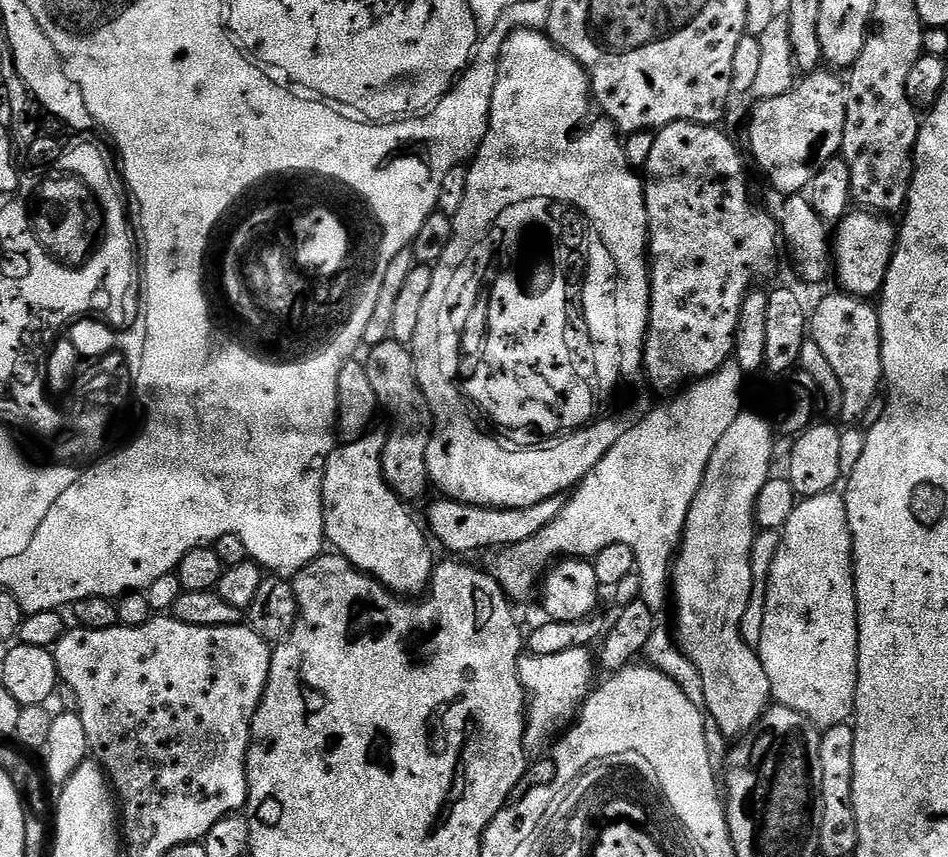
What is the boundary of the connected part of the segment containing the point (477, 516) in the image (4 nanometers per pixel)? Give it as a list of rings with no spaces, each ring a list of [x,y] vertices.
[[[564,496],[546,498],[546,502],[538,502],[525,508],[483,508],[473,504],[463,504],[460,500],[439,498],[428,508],[427,531],[431,539],[445,548],[445,553],[484,552],[487,548],[499,550],[512,544],[526,542],[526,538],[534,538],[564,509]]]

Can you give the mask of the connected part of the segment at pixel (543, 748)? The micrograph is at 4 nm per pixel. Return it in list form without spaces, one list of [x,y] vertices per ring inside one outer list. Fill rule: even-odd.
[[[575,647],[559,654],[522,654],[518,660],[518,678],[527,698],[523,748],[530,760],[546,754],[553,742],[571,725],[577,708],[592,690],[596,664],[588,648]]]

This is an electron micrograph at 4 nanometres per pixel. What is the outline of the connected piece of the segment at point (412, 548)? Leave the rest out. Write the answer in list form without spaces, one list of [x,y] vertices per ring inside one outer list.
[[[369,430],[362,438],[341,443],[328,456],[322,482],[324,535],[327,543],[331,547],[333,544],[333,549],[357,570],[373,576],[401,597],[412,598],[423,593],[432,580],[430,540],[408,513],[409,505],[384,480],[380,454],[386,436],[376,431]]]

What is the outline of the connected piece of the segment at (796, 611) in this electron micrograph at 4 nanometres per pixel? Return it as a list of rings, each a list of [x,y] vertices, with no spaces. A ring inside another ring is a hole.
[[[833,490],[817,496],[805,496],[797,503],[790,514],[786,526],[780,532],[780,545],[774,554],[774,562],[768,575],[766,590],[766,606],[762,618],[762,642],[758,649],[760,661],[766,670],[766,678],[770,678],[772,700],[779,707],[789,708],[802,714],[817,729],[823,730],[830,726],[849,723],[853,719],[856,706],[856,683],[858,682],[858,614],[856,613],[856,573],[852,563],[852,531],[848,525],[846,502],[839,491]]]

